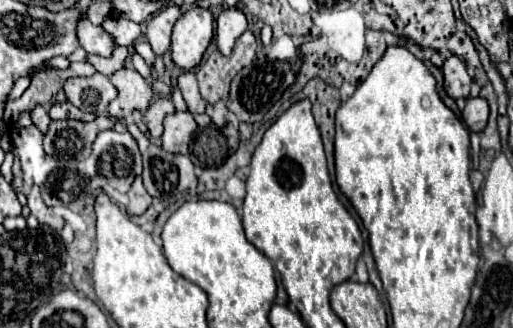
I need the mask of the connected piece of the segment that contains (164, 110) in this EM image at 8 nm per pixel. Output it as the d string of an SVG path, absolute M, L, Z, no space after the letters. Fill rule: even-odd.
M158 99L158 101L150 103L148 111L144 113L144 121L146 121L152 137L162 137L162 121L166 115L172 115L174 111L176 109L174 109L172 99Z

